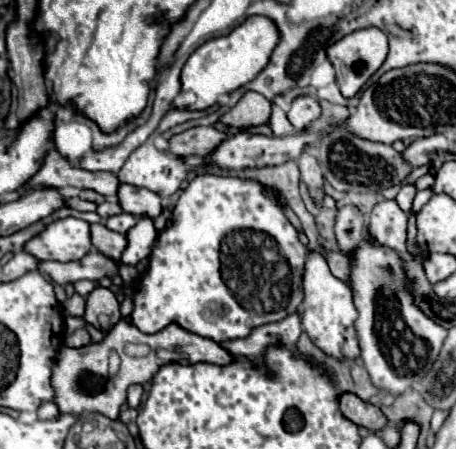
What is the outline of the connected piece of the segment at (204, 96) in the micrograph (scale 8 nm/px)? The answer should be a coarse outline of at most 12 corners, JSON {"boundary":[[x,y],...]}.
{"boundary":[[250,16],[182,70],[190,110],[216,104],[268,64],[278,30]]}

